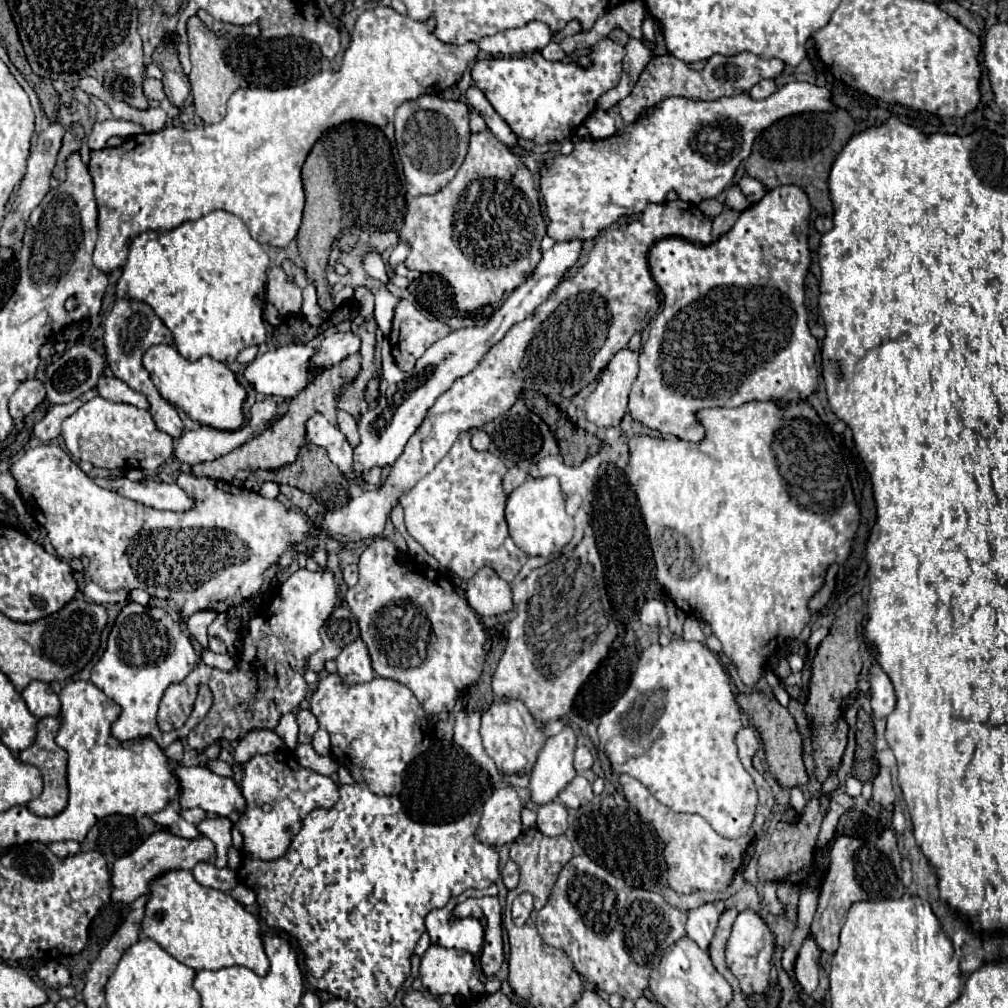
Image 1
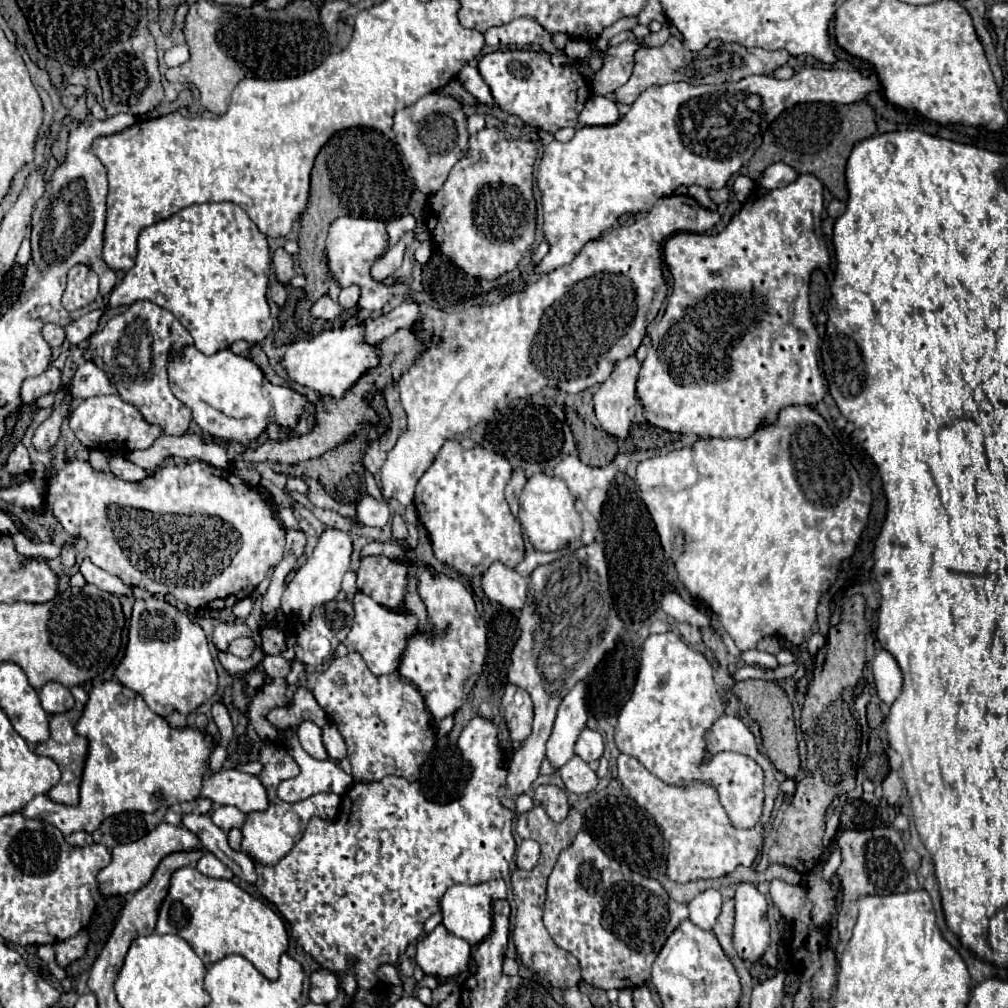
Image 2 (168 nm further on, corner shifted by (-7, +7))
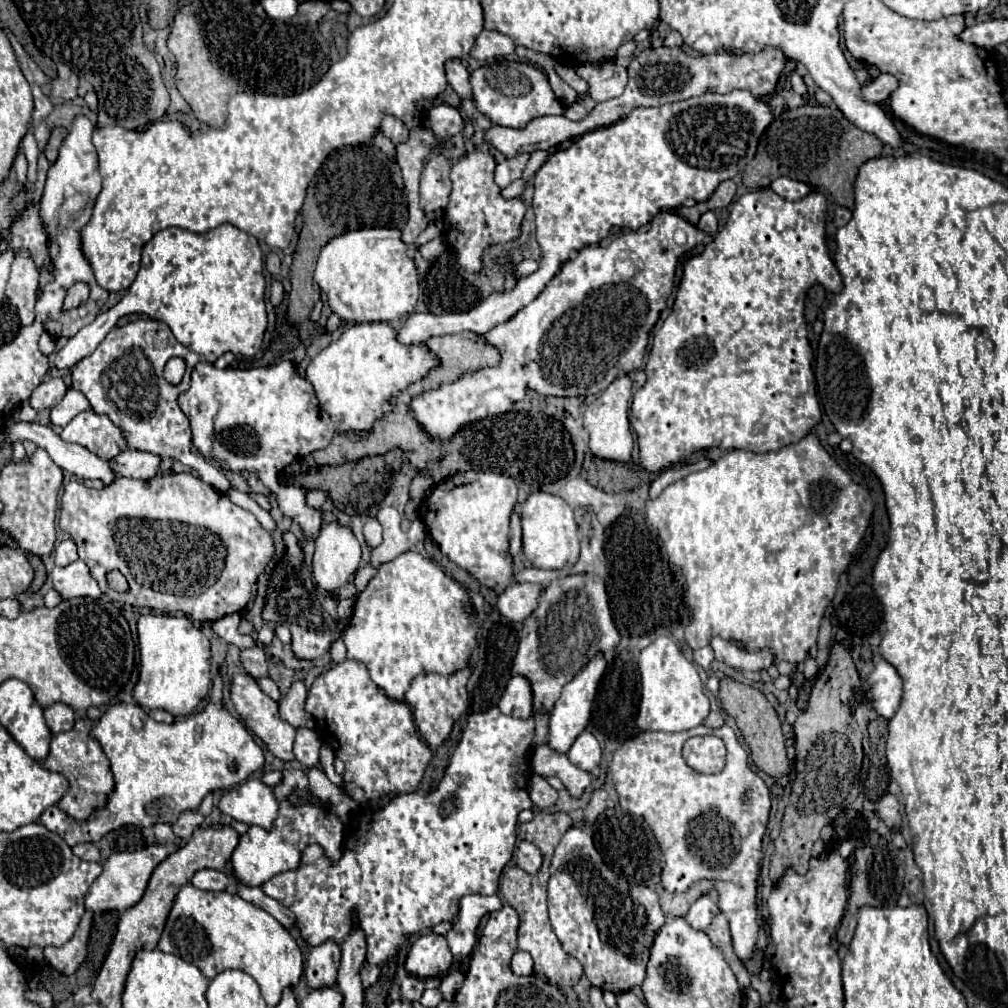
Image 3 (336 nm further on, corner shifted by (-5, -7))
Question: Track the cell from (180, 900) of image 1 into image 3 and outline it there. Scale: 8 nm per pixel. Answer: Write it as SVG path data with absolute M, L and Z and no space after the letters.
M185 884L169 912L157 948L195 964L209 980L227 968L247 972L257 980L267 1006L277 1006L283 990L299 984L303 974L303 956L289 930L263 908L225 890L207 892Z

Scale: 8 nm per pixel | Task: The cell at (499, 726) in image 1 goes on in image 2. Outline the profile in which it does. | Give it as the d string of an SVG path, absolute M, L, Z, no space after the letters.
M509 684L503 694L503 710L509 730L511 750L517 752L527 740L527 736L531 736L531 724L533 724L531 696L523 688Z

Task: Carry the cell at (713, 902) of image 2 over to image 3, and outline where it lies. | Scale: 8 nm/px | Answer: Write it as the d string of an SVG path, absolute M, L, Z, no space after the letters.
M705 894L705 896L697 898L697 902L689 908L685 920L687 920L693 928L697 928L697 930L707 930L707 926L711 924L711 920L713 920L715 914L719 914L717 902L711 900L711 898Z

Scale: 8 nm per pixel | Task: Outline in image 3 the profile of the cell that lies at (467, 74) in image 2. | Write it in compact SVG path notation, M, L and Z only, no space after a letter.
M449 60L445 62L445 76L447 82L453 86L453 90L461 98L471 98L471 86L469 86L469 72L461 60Z

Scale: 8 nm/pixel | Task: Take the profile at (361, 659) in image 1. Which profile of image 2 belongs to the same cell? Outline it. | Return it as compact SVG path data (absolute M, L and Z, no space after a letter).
M409 580L409 588L407 588L407 598L405 598L405 614L395 614L383 606L379 606L377 602L373 602L367 594L357 592L353 598L353 606L355 606L355 620L351 626L351 632L345 638L345 648L347 650L355 650L363 656L367 668L375 674L375 676L383 676L383 674L391 674L397 670L399 666L399 656L405 648L405 642L411 634L419 632L421 628L427 628L427 612L425 606L421 602L421 598L417 596L415 590L415 580Z

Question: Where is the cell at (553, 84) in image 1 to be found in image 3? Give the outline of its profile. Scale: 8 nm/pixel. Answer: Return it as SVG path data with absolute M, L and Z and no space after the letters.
M501 60L473 70L469 76L469 82L471 82L473 102L477 110L497 126L525 128L537 116L563 114L563 104L553 94L547 76L535 66Z

